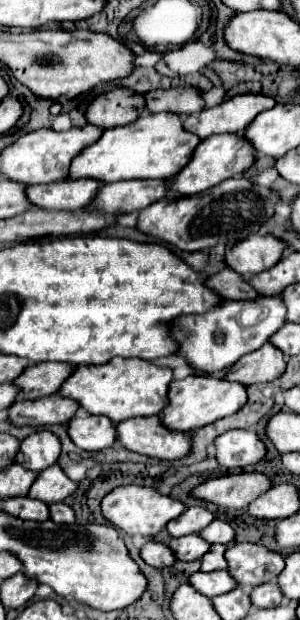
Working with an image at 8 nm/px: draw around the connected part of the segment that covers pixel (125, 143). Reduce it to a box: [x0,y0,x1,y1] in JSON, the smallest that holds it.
[70,113,198,183]

